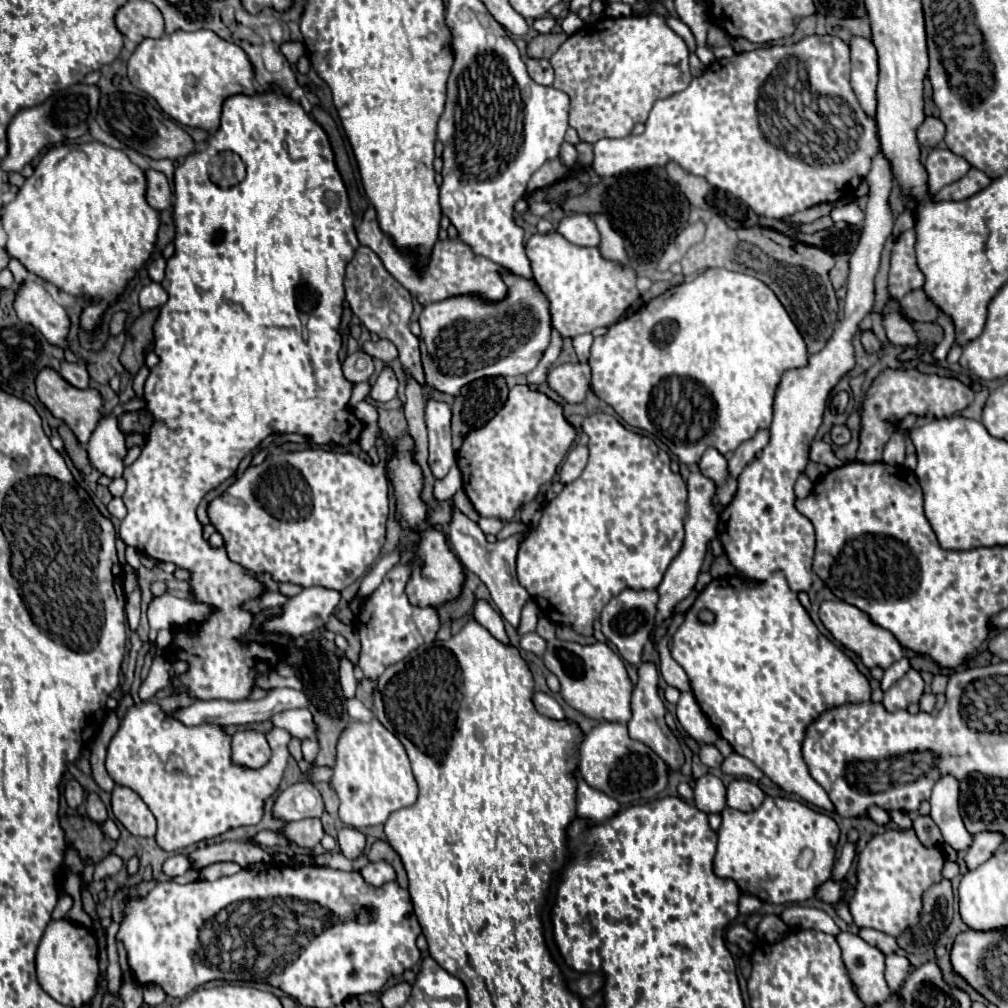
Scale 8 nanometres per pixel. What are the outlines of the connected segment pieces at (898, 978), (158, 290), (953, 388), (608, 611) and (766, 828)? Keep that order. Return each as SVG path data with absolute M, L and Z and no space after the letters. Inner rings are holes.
M900 954L886 956L886 982L892 992L898 992L908 972L910 972L910 962L906 960L906 956L900 956Z
M150 282L148 286L142 288L140 292L140 308L142 310L150 310L150 308L158 308L162 304L166 304L168 294L164 292L164 288L158 282Z
M886 370L878 376L878 380L866 390L864 394L864 420L860 432L860 448L858 448L858 462L880 462L882 448L886 444L886 434L892 428L892 422L902 420L906 414L916 414L920 418L938 420L948 418L964 408L968 408L974 400L974 392L954 378L940 378L928 376L918 370Z
M622 590L618 596L614 596L602 610L600 614L600 624L602 624L602 634L616 644L620 656L630 662L630 664L640 664L642 662L642 648L648 642L648 634L654 628L654 614L656 614L656 604L658 594L654 590Z
M766 796L762 806L748 814L734 808L722 810L714 872L720 878L734 880L742 894L756 896L762 902L804 902L814 898L818 888L830 880L838 840L840 826L828 814L816 812L798 800ZM804 850L812 854L806 862Z

